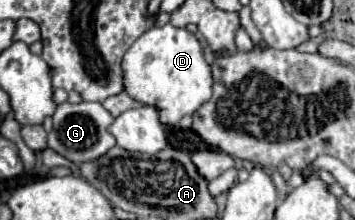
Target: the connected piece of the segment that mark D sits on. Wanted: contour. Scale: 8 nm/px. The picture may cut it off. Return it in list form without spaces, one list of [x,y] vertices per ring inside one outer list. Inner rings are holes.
[[[155,25],[143,33],[123,57],[123,83],[125,93],[133,99],[159,109],[159,119],[169,125],[177,125],[181,117],[193,115],[205,101],[211,99],[211,65],[203,55],[203,47],[197,37],[183,29],[167,25]]]

